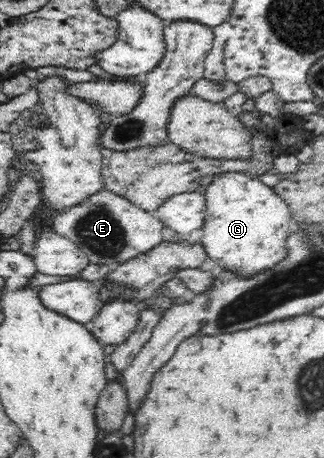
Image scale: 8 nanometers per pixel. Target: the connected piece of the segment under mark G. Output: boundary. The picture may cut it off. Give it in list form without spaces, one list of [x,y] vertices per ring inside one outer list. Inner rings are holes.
[[[225,172],[203,189],[206,217],[201,244],[207,257],[243,278],[274,268],[287,257],[286,241],[294,227],[289,206],[254,175]]]

